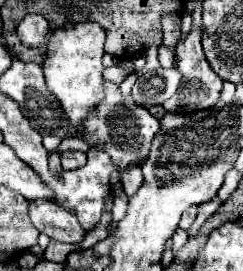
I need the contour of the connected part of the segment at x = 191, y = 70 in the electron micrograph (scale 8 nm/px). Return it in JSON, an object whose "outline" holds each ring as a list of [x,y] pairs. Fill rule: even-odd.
{"outline":[[[193,27],[187,37],[183,37],[177,47],[175,47],[175,69],[183,75],[181,77],[181,85],[177,89],[177,93],[163,103],[163,107],[167,111],[177,111],[177,113],[191,113],[191,111],[199,111],[199,109],[209,109],[219,101],[221,89],[223,89],[223,79],[217,77],[217,73],[213,73],[209,69],[209,63],[205,61],[205,53],[201,47],[201,29]]]}

